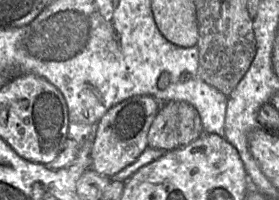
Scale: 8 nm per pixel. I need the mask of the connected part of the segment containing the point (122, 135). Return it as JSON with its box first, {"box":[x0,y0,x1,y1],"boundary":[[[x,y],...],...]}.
{"box":[90,96,163,177],"boundary":[[[133,96],[113,106],[96,124],[94,143],[90,154],[90,169],[98,174],[112,177],[132,164],[148,147],[150,126],[163,103],[152,96]]]}

